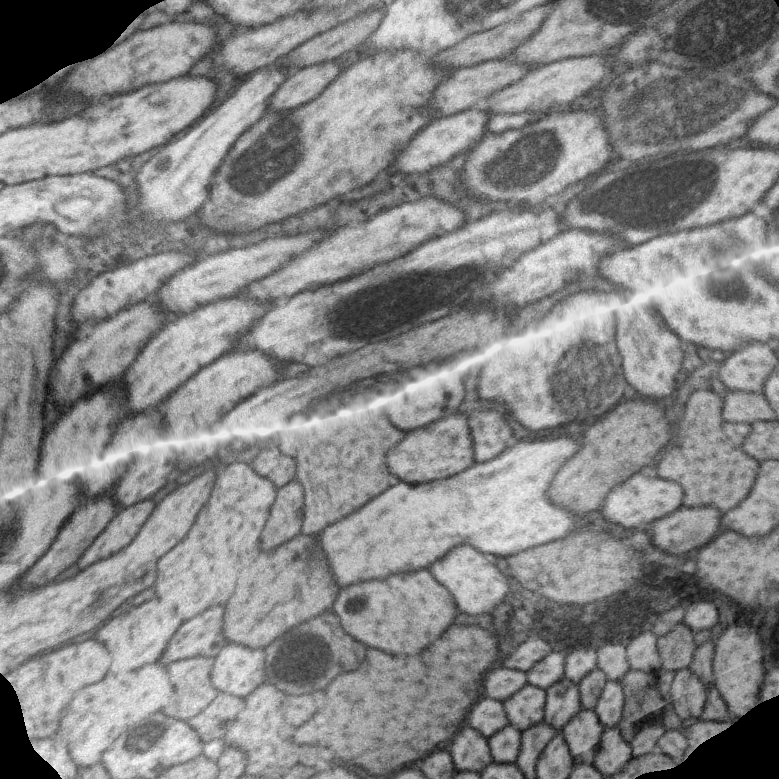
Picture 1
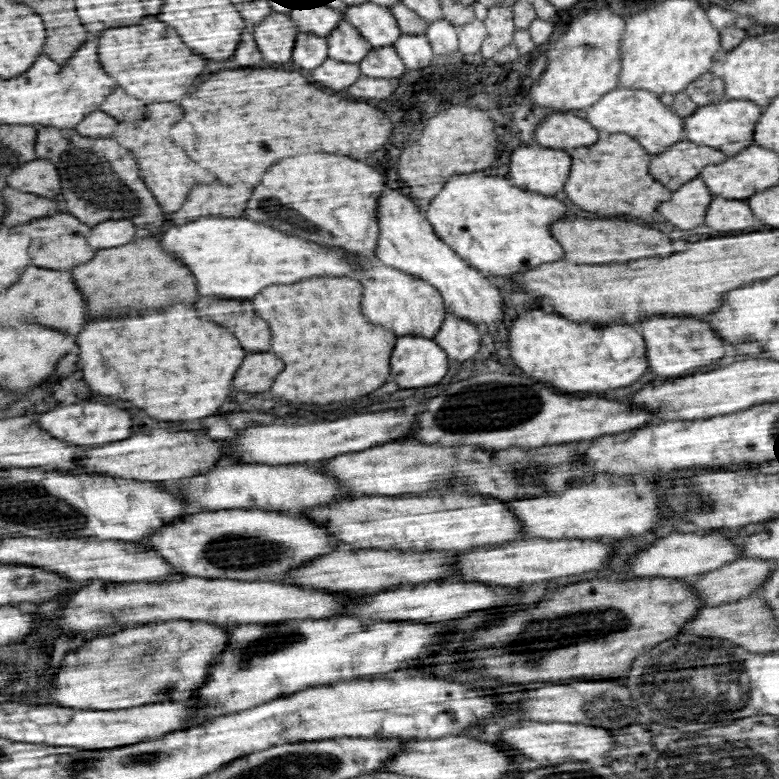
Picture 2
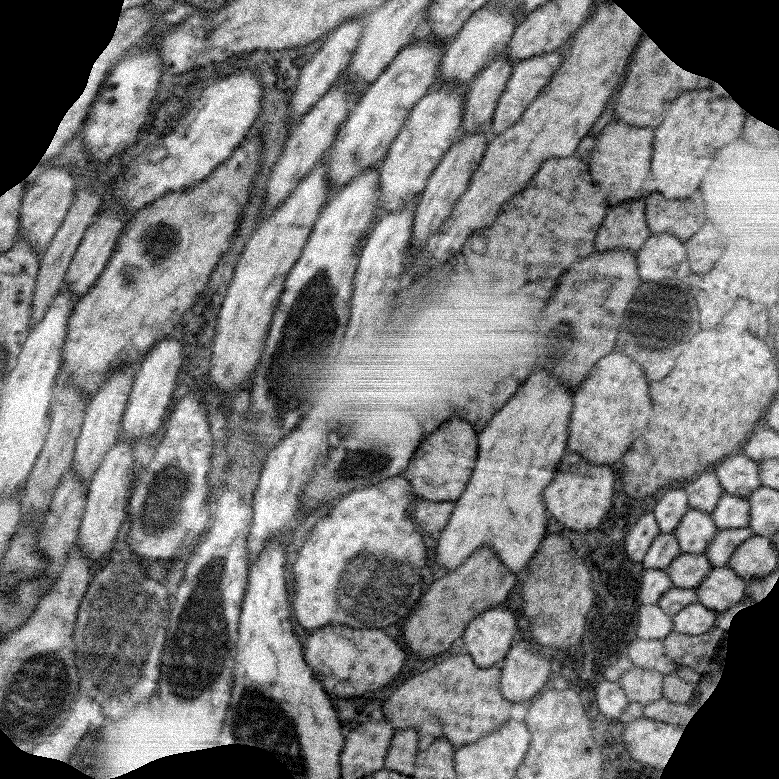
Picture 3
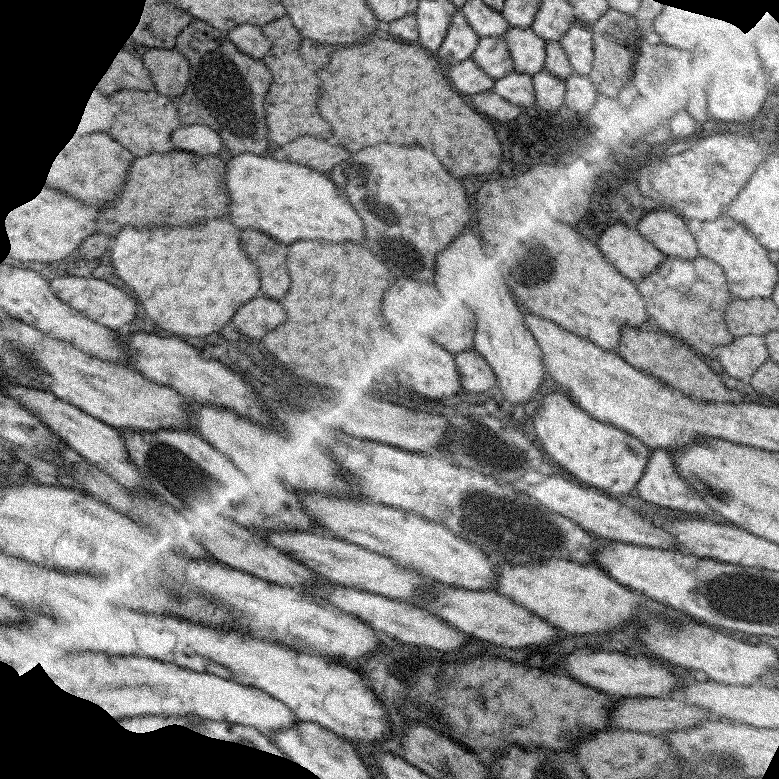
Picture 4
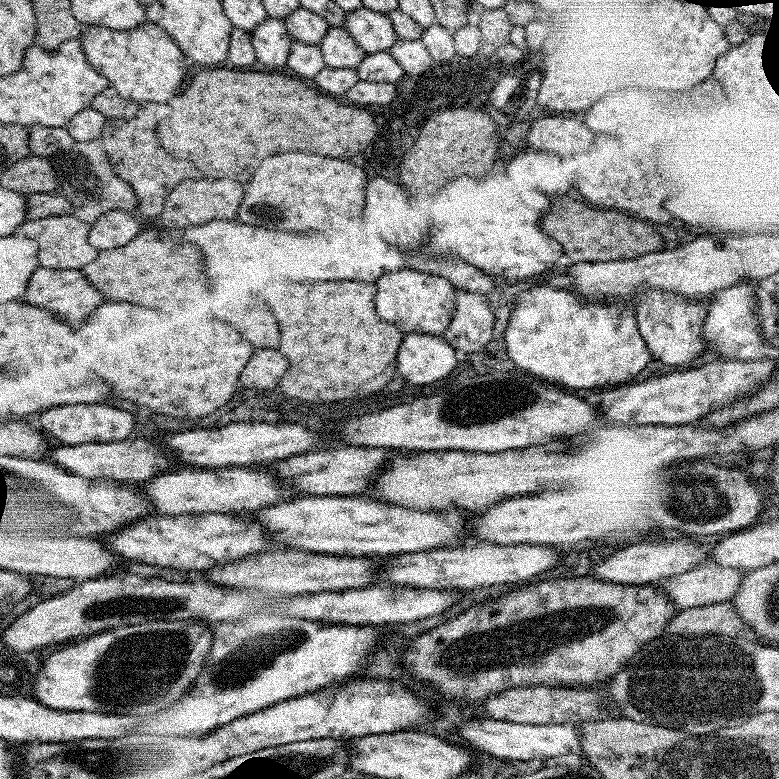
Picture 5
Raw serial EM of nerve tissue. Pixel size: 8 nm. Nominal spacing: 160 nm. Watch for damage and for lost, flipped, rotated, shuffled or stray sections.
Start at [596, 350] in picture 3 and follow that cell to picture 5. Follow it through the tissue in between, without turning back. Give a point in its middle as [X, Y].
[157, 270]

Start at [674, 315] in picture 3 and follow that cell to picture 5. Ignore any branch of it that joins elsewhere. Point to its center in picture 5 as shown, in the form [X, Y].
[196, 202]

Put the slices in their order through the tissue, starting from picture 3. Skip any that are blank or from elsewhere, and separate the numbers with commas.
3, 1, 5, 2, 4

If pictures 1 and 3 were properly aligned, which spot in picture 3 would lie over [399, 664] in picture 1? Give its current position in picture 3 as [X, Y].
[659, 411]

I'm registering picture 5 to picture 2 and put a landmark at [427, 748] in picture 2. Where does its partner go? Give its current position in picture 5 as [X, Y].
[433, 746]

